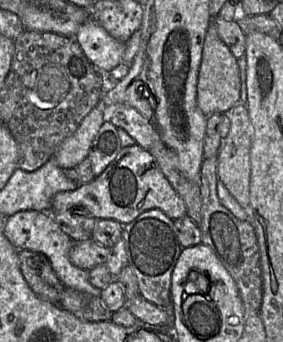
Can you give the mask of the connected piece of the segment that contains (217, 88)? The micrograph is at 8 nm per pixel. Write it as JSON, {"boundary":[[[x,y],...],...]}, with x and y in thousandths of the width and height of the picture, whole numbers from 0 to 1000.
{"boundary":[[[746,58],[731,85],[696,240],[696,310],[728,342],[802,330],[845,304],[852,269],[848,205],[837,173],[774,111]]]}

